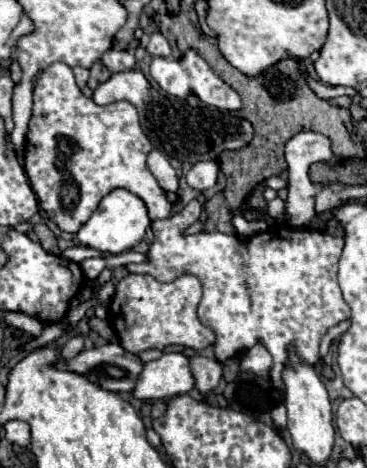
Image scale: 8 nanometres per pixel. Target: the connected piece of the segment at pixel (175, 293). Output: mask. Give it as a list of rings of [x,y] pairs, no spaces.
[[[127,274],[115,284],[115,294],[109,302],[107,320],[117,332],[119,344],[129,352],[143,350],[163,350],[165,346],[187,346],[193,350],[203,350],[215,342],[215,332],[203,326],[197,318],[197,306],[201,300],[201,282],[193,274],[181,274],[177,280],[163,284],[153,276]]]

